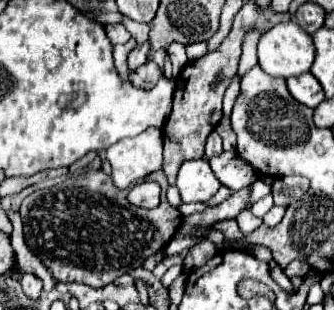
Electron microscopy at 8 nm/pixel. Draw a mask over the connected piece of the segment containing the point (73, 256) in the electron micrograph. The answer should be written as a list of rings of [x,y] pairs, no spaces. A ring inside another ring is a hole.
[[[102,170],[82,172],[78,176],[70,176],[68,180],[60,182],[58,186],[34,190],[20,208],[24,226],[28,228],[28,234],[24,236],[28,248],[42,260],[42,264],[50,270],[50,274],[54,276],[56,282],[78,282],[78,284],[88,284],[94,288],[114,282],[122,274],[128,274],[128,272],[140,268],[148,256],[152,256],[160,248],[164,248],[182,224],[182,216],[180,216],[178,208],[170,206],[166,200],[166,190],[168,190],[166,174],[162,170],[158,170],[156,180],[158,180],[158,184],[162,184],[162,200],[160,200],[160,206],[154,210],[144,210],[144,208],[132,206],[126,200],[128,190],[114,188],[110,176],[106,176]]]

